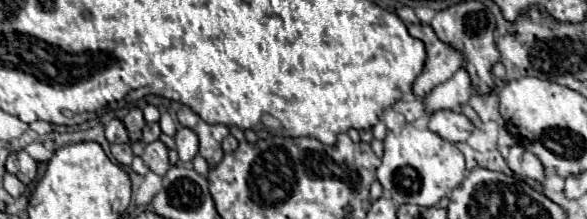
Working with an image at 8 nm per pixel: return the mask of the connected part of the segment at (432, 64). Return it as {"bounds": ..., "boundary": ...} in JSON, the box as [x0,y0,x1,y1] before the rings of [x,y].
{"bounds":[409,25,463,97],"boundary":[[[409,25],[409,33],[421,39],[427,47],[425,69],[413,83],[413,93],[423,97],[427,91],[447,81],[463,65],[463,55],[451,45],[443,43],[429,25]]]}

